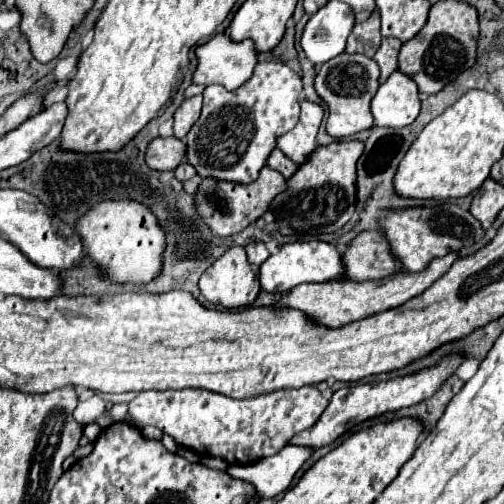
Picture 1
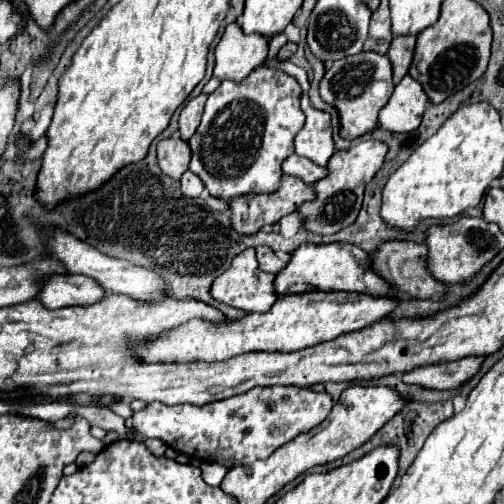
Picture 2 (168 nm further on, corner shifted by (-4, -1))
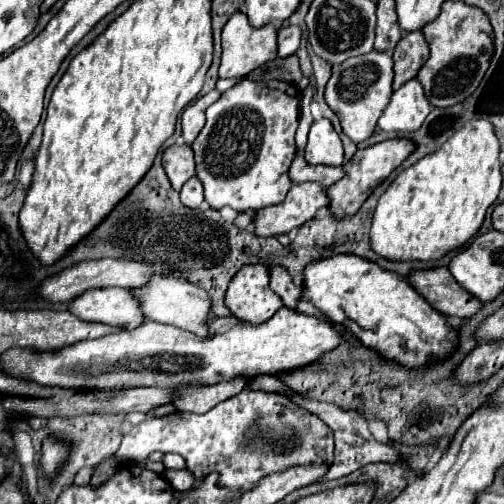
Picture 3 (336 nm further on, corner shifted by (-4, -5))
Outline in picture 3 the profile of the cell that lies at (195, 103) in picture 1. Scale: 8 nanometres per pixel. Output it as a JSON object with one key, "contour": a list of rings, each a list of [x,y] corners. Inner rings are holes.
{"contour":[[[211,90],[209,94],[197,98],[191,106],[185,108],[185,112],[183,112],[183,116],[181,116],[181,124],[183,124],[183,140],[185,140],[187,144],[191,144],[191,142],[197,138],[197,134],[201,132],[201,128],[203,128],[203,124],[205,124],[205,110],[207,110],[219,96],[221,96],[221,94],[219,94],[217,90]]]}

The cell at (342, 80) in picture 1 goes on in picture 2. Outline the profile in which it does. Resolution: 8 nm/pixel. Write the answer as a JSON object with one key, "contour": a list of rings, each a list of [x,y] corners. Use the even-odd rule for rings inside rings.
{"contour":[[[359,52],[347,58],[337,60],[321,80],[321,98],[335,106],[341,120],[341,136],[347,140],[355,140],[365,132],[371,132],[377,126],[377,114],[387,104],[389,92],[393,90],[391,82],[391,62],[387,56],[377,52]],[[375,82],[387,82],[387,94],[371,94]]]}

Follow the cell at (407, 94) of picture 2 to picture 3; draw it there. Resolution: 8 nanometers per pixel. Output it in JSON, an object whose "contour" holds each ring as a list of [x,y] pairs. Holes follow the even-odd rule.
{"contour":[[[413,78],[393,92],[377,124],[385,132],[415,132],[429,112],[431,104],[423,94],[423,86]]]}

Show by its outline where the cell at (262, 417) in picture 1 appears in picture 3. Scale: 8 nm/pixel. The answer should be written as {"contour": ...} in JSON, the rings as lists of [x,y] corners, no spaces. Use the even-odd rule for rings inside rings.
{"contour":[[[245,388],[205,414],[173,412],[143,420],[123,436],[117,456],[123,460],[147,460],[151,452],[181,454],[195,478],[215,470],[221,474],[221,486],[251,488],[263,476],[281,472],[293,464],[331,464],[333,432],[315,414],[291,404],[287,396]]]}

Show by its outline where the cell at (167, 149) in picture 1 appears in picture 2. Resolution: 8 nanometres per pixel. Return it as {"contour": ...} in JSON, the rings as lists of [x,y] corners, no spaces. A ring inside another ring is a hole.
{"contour":[[[169,138],[169,140],[161,140],[157,144],[157,160],[161,170],[179,180],[183,176],[183,172],[189,170],[189,160],[191,160],[191,148],[185,140],[179,138]]]}

